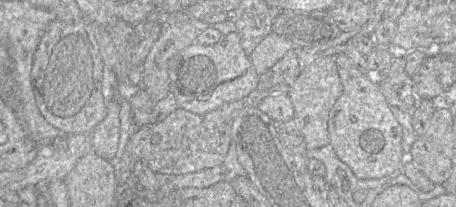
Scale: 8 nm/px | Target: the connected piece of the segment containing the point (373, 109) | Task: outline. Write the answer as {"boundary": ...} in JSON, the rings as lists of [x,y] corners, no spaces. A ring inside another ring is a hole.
{"boundary":[[[345,54],[337,55],[335,60],[342,84],[342,94],[329,113],[330,145],[337,157],[350,167],[357,178],[367,180],[392,177],[401,171],[403,163],[407,160],[402,148],[402,126],[393,115],[374,75],[359,71]]]}

